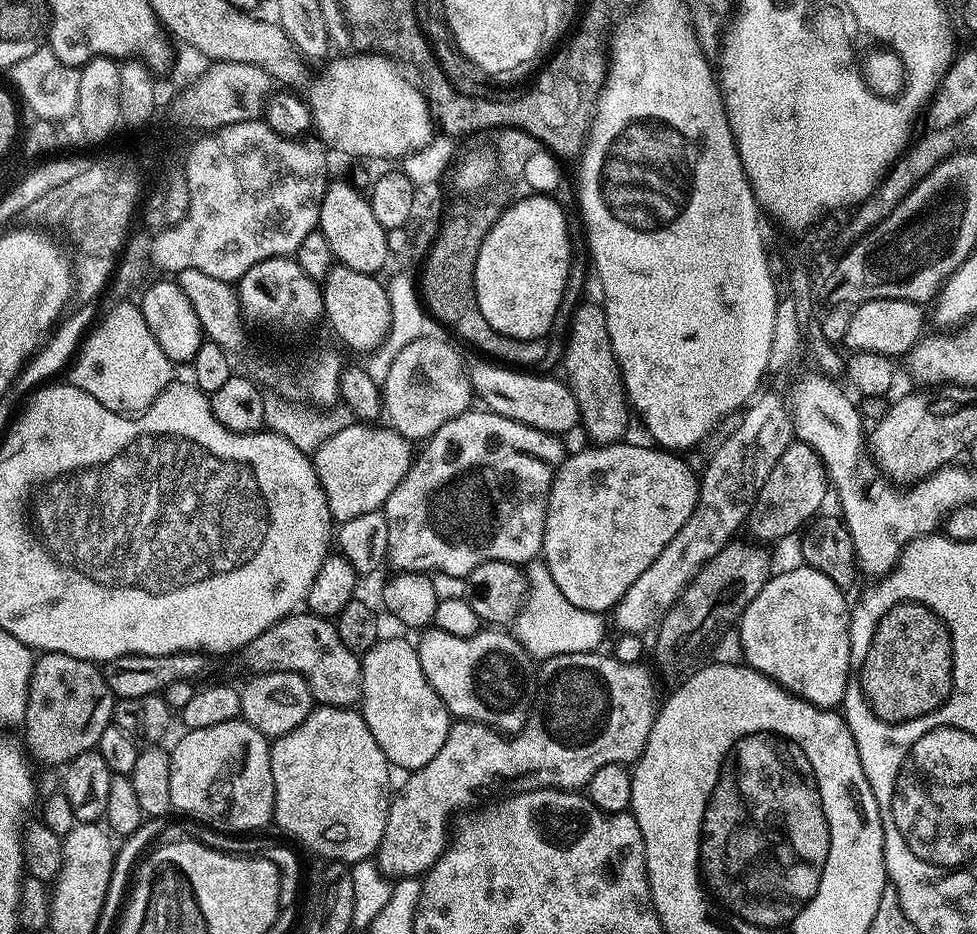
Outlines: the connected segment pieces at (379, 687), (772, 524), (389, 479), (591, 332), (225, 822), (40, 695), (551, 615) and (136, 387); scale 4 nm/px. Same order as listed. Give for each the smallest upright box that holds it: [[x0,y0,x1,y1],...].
[[358,638,450,770],[746,442,830,542],[312,423,414,523],[564,302,630,445],[170,718,274,834],[22,652,117,766],[514,558,605,662],[70,303,173,412]]

